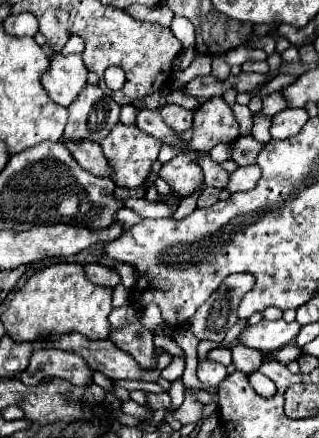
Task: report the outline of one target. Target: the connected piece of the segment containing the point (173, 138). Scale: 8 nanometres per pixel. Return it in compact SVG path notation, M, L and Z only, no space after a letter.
M149 109L137 111L135 125L137 125L141 131L145 131L147 135L153 135L153 137L157 137L157 139L163 141L163 143L183 145L183 141L161 121L161 115L159 115L157 109L153 109L153 111L149 111Z

